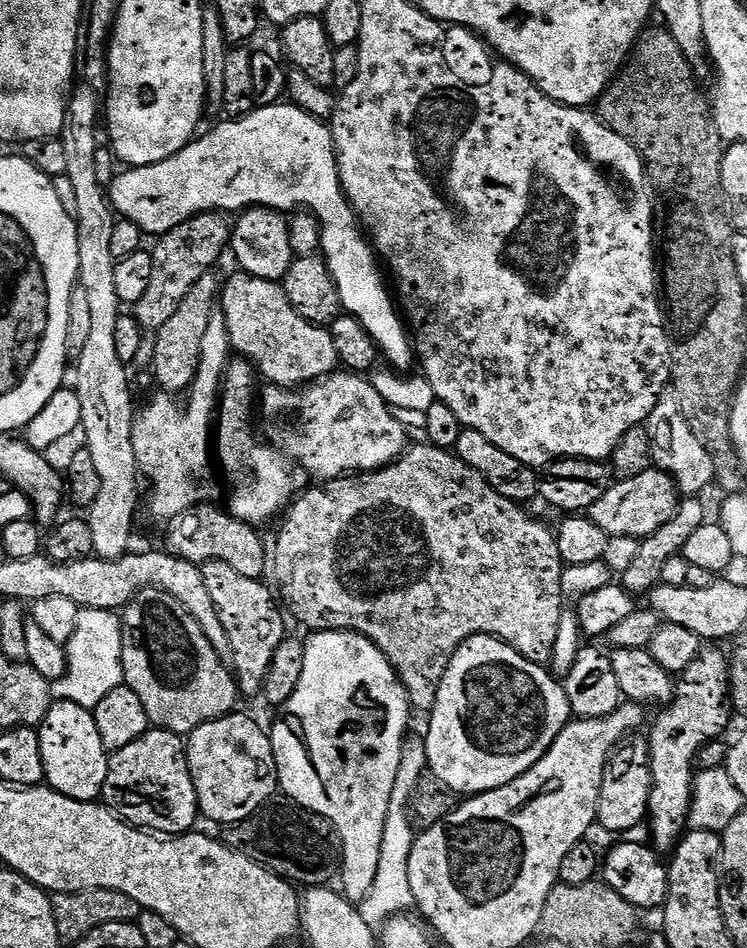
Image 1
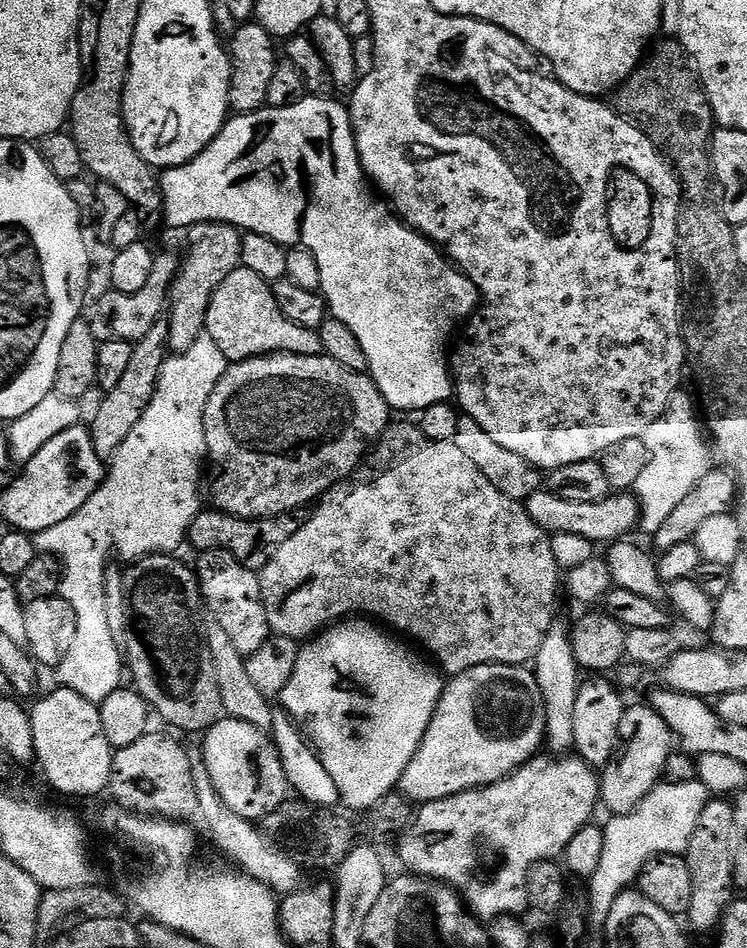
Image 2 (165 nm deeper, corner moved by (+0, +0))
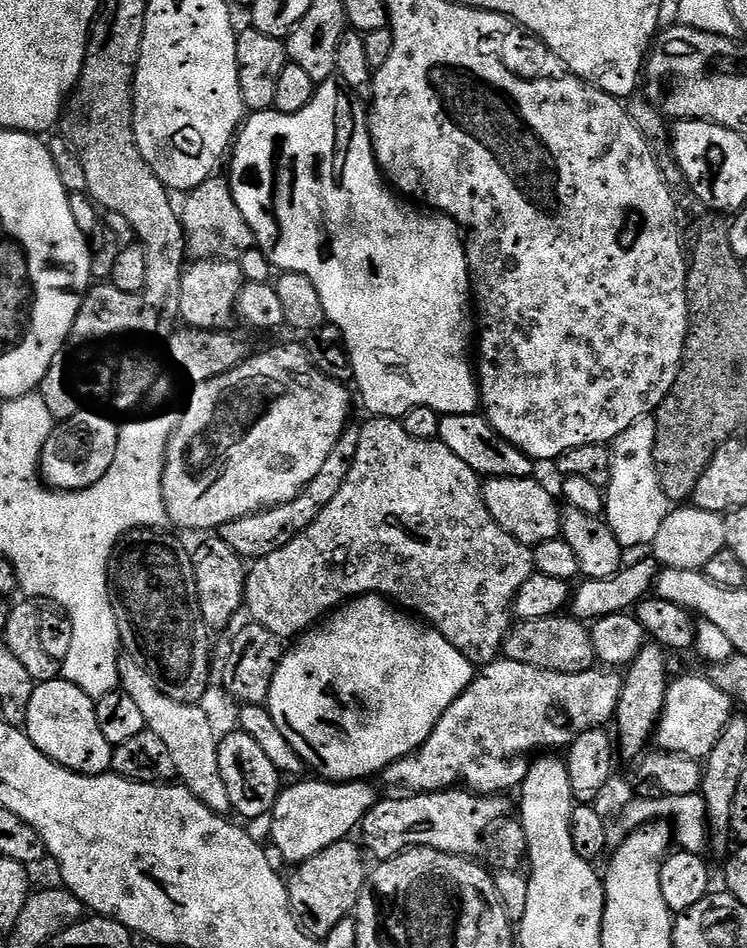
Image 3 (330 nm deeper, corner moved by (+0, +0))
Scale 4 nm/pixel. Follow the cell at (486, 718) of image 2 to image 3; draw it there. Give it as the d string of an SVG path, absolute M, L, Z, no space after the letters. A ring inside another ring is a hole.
M323 778L301 779L283 789L280 795L276 797L276 804L270 813L272 820L272 844L276 847L275 855L285 860L289 866L297 866L314 858L316 854L322 853L332 843L338 843L340 840L347 840L355 833L368 811L375 806L378 793L372 782L364 780L350 780L347 782L333 782Z

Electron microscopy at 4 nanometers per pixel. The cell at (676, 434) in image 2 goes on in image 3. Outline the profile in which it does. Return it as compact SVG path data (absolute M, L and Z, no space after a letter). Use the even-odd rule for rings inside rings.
M643 416L610 445L612 479L606 485L606 519L625 550L651 545L670 511L670 501L656 469L655 442L656 421L652 416Z

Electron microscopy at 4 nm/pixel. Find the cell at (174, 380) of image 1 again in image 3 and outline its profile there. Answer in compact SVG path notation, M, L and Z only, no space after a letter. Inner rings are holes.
M220 174L209 176L206 182L202 182L197 188L183 197L184 208L179 209L180 223L184 225L186 237L186 252L192 260L235 260L237 262L246 254L246 250L257 247L254 234L250 230L250 222L242 218L242 210L238 210L238 202L234 202L231 183L224 180Z

